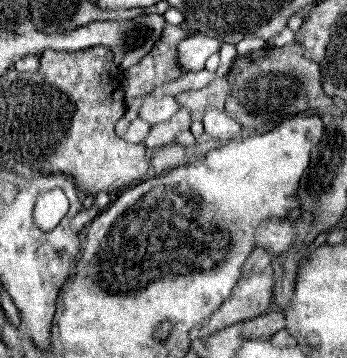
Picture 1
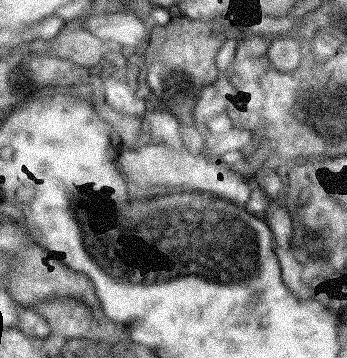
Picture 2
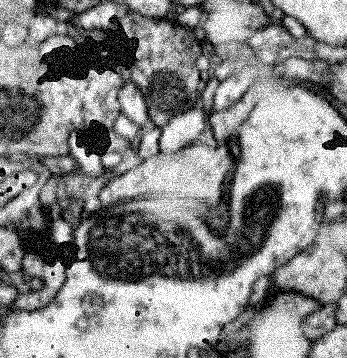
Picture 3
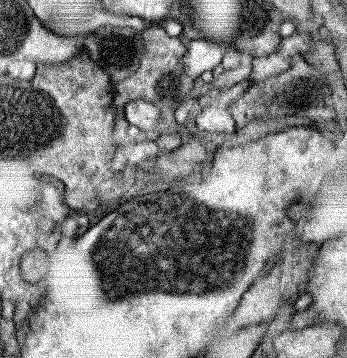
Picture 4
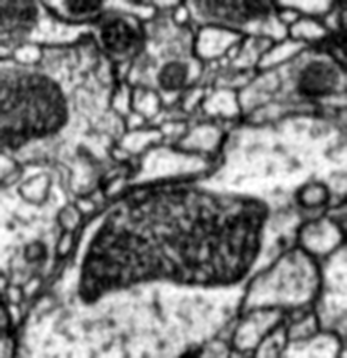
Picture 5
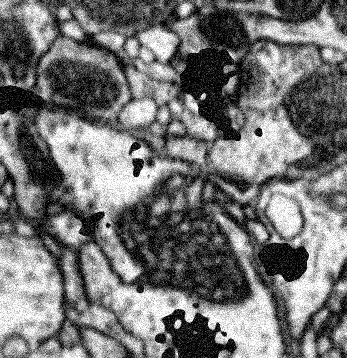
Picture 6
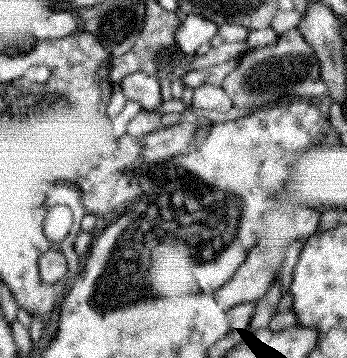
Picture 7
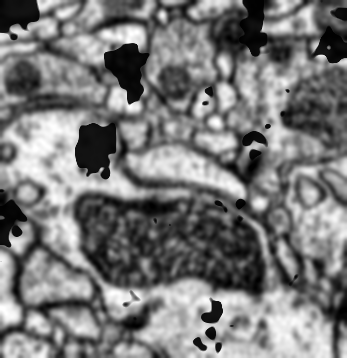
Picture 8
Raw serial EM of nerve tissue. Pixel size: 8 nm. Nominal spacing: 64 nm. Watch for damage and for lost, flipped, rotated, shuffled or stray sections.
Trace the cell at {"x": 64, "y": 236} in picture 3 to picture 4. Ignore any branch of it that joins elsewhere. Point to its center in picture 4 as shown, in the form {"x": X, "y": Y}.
{"x": 69, "y": 228}

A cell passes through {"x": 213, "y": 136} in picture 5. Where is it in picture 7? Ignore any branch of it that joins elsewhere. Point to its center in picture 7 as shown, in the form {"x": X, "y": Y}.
{"x": 162, "y": 145}

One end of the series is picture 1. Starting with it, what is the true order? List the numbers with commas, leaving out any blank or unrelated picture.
1, 6, 7, 4, 5, 8, 2, 3

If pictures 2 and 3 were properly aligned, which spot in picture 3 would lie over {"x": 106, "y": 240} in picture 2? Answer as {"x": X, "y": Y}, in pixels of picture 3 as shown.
{"x": 240, "y": 240}

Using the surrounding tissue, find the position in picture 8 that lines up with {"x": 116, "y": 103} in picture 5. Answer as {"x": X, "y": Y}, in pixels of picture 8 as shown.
{"x": 230, "y": 103}

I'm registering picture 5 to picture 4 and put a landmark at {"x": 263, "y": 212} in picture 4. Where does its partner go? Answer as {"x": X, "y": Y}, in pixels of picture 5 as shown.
{"x": 269, "y": 200}

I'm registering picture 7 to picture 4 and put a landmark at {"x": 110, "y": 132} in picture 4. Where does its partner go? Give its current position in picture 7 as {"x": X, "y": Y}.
{"x": 106, "y": 106}

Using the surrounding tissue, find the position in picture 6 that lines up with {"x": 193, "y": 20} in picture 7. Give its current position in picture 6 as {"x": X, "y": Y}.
{"x": 156, "y": 27}

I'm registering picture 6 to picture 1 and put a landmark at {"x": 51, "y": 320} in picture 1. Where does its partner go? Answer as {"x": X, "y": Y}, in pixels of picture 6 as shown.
{"x": 282, "y": 327}

